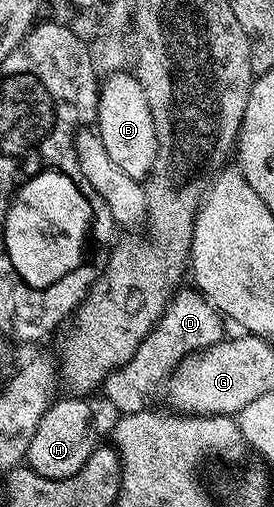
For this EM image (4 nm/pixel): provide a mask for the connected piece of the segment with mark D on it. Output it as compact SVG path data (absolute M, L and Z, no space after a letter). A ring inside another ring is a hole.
M196 289L178 290L161 319L147 333L147 337L135 349L131 361L127 361L120 369L113 371L103 384L103 392L109 398L111 406L121 415L130 415L136 411L146 410L153 399L153 394L160 392L168 383L170 375L181 364L181 360L194 351L202 351L226 338L226 320L206 296Z

